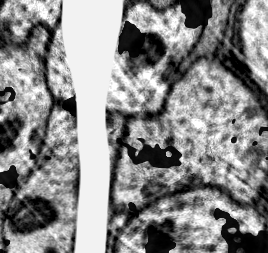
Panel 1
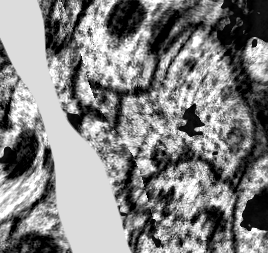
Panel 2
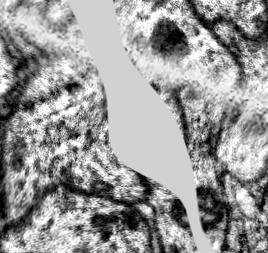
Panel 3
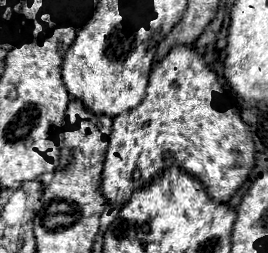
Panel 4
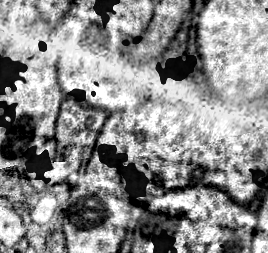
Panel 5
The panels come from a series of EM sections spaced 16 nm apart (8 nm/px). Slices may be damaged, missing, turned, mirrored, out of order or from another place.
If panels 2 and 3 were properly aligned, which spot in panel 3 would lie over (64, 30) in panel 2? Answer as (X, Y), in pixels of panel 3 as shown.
(248, 25)

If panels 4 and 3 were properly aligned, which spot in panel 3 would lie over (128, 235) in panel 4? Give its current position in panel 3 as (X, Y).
(123, 224)

